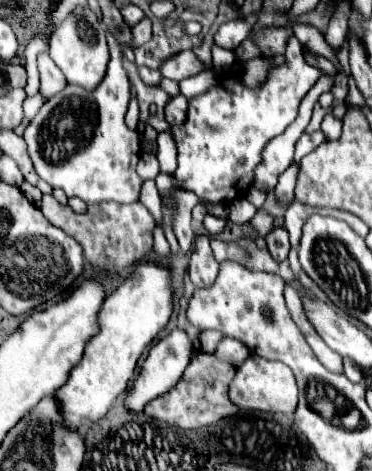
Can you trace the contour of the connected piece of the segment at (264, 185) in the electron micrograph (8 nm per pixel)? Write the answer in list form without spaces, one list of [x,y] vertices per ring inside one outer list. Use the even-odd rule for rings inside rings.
[[[323,74],[315,86],[303,96],[301,104],[299,104],[299,116],[297,120],[277,138],[273,138],[267,146],[265,152],[261,154],[261,164],[253,170],[253,188],[257,188],[259,192],[271,192],[277,184],[277,178],[281,172],[285,172],[289,168],[289,164],[293,162],[293,150],[295,150],[295,142],[299,140],[299,136],[305,132],[311,112],[313,112],[313,104],[317,102],[317,96],[321,96],[323,92],[329,92],[333,88],[335,82],[335,74]]]

